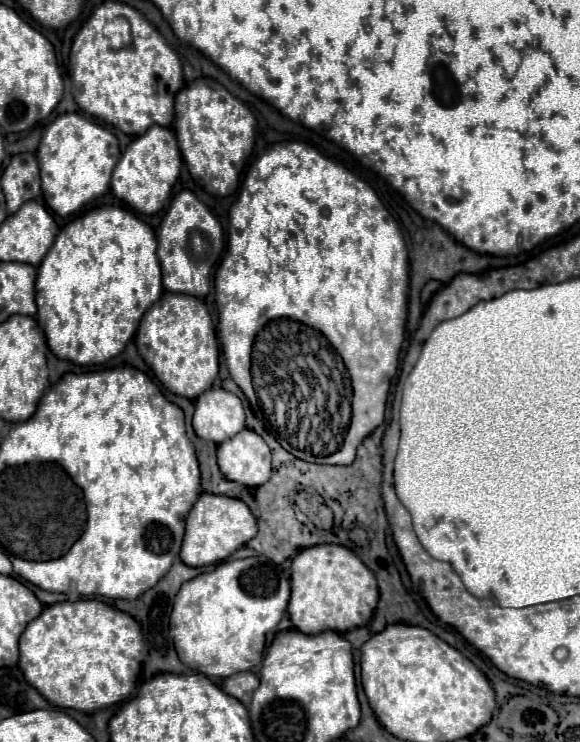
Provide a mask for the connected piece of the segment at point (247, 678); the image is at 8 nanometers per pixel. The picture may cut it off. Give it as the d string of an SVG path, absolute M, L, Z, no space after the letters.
M244 671L244 673L236 673L236 675L228 677L228 679L224 679L222 689L230 697L238 699L244 707L248 707L250 701L252 701L252 693L258 689L258 685L260 685L260 679L254 673Z

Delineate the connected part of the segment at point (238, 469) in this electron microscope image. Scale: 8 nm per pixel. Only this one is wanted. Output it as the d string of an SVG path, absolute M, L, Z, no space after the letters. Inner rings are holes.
M244 429L218 445L218 467L222 475L246 487L260 487L270 479L270 459L270 447L252 429Z

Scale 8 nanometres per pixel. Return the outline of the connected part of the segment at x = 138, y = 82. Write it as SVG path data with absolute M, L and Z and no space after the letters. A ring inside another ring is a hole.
M104 1L74 37L70 77L78 107L126 135L142 135L152 125L170 127L174 97L184 87L180 59L166 39L140 11L118 1Z

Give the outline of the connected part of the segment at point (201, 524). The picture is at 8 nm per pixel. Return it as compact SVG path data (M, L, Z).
M202 493L188 515L180 559L188 567L206 567L220 563L228 559L236 549L244 547L256 533L258 533L256 519L244 501L224 495Z

